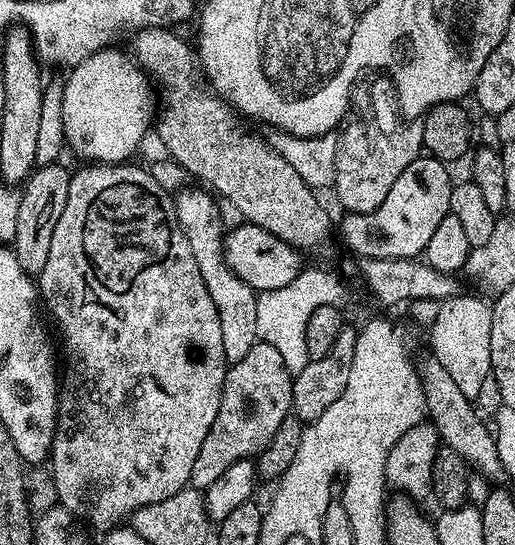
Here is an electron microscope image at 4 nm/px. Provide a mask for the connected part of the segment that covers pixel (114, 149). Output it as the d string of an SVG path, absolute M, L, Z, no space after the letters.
M108 46L102 51L93 53L91 56L86 57L83 62L79 65L72 67L69 74L71 77L67 80L67 85L61 88L63 94L63 135L66 143L79 156L84 156L84 161L87 162L98 162L100 164L118 164L120 162L127 162L132 159L131 156L139 148L139 143L143 140L143 135L147 132L147 127L152 127L153 121L157 116L157 92L153 87L152 81L149 79L148 73L144 72L138 64L135 63L134 59L126 51L118 52L115 46Z

